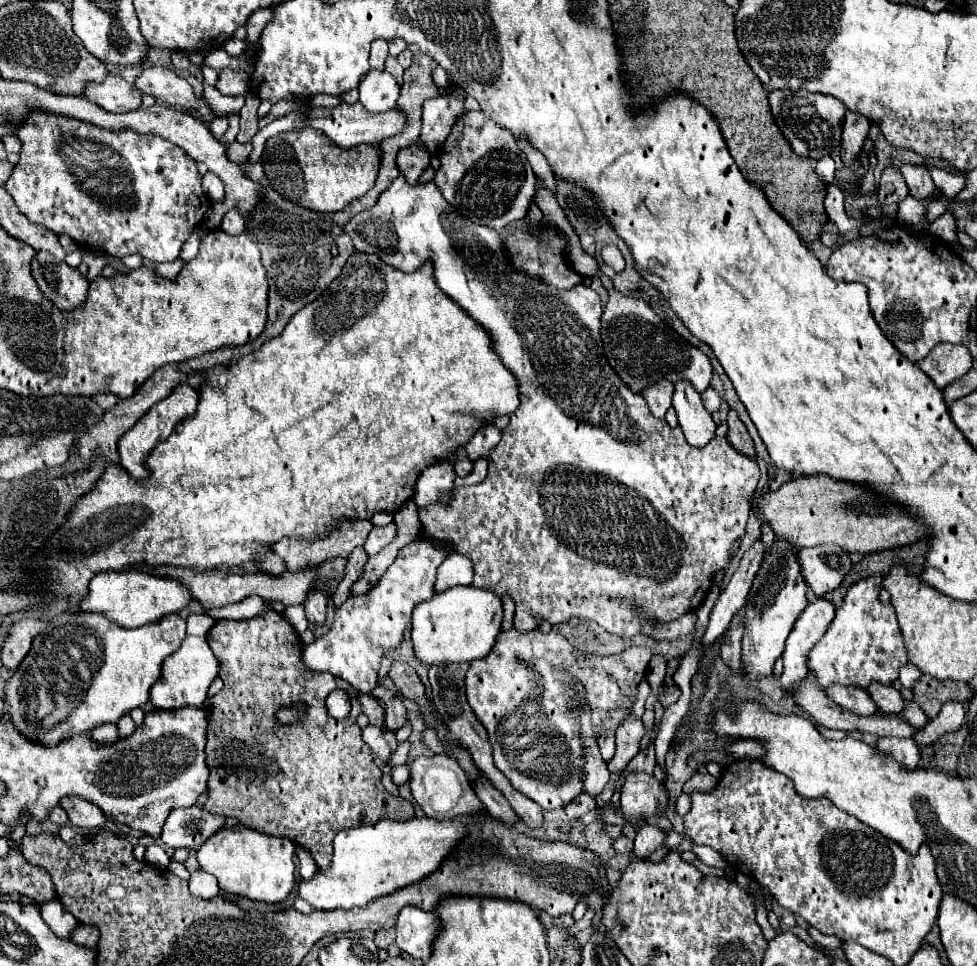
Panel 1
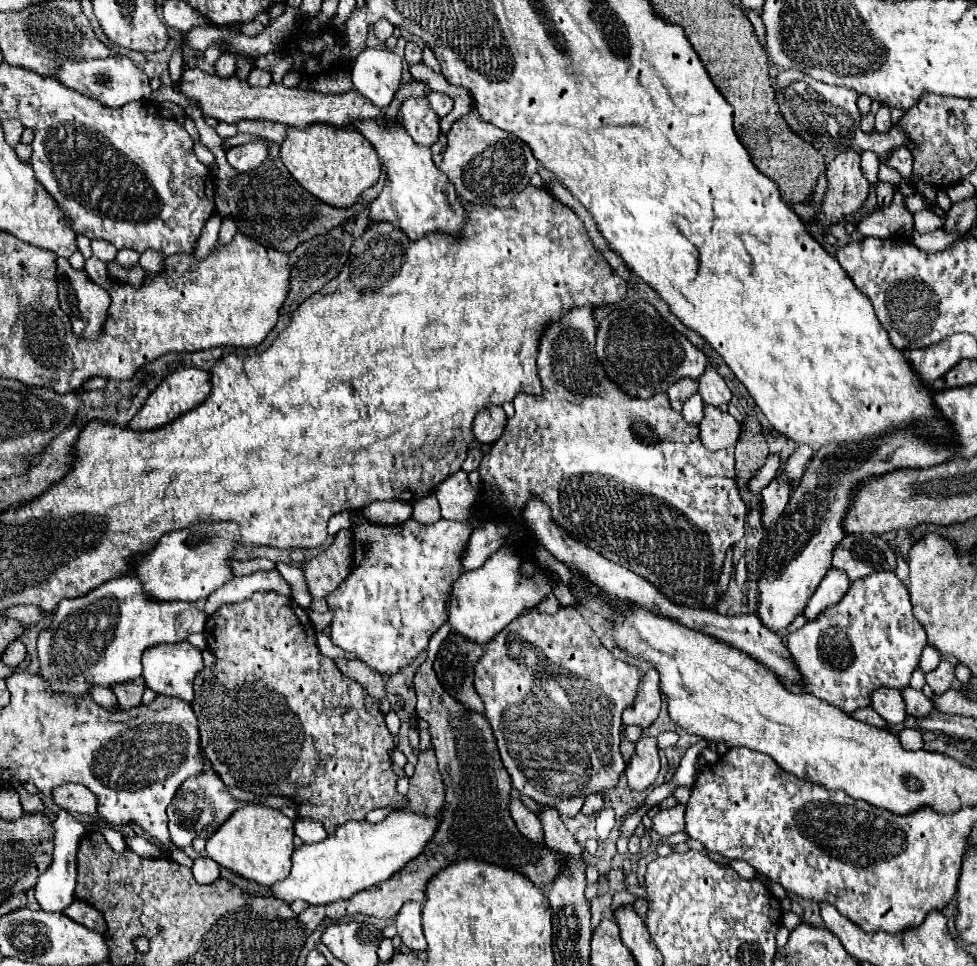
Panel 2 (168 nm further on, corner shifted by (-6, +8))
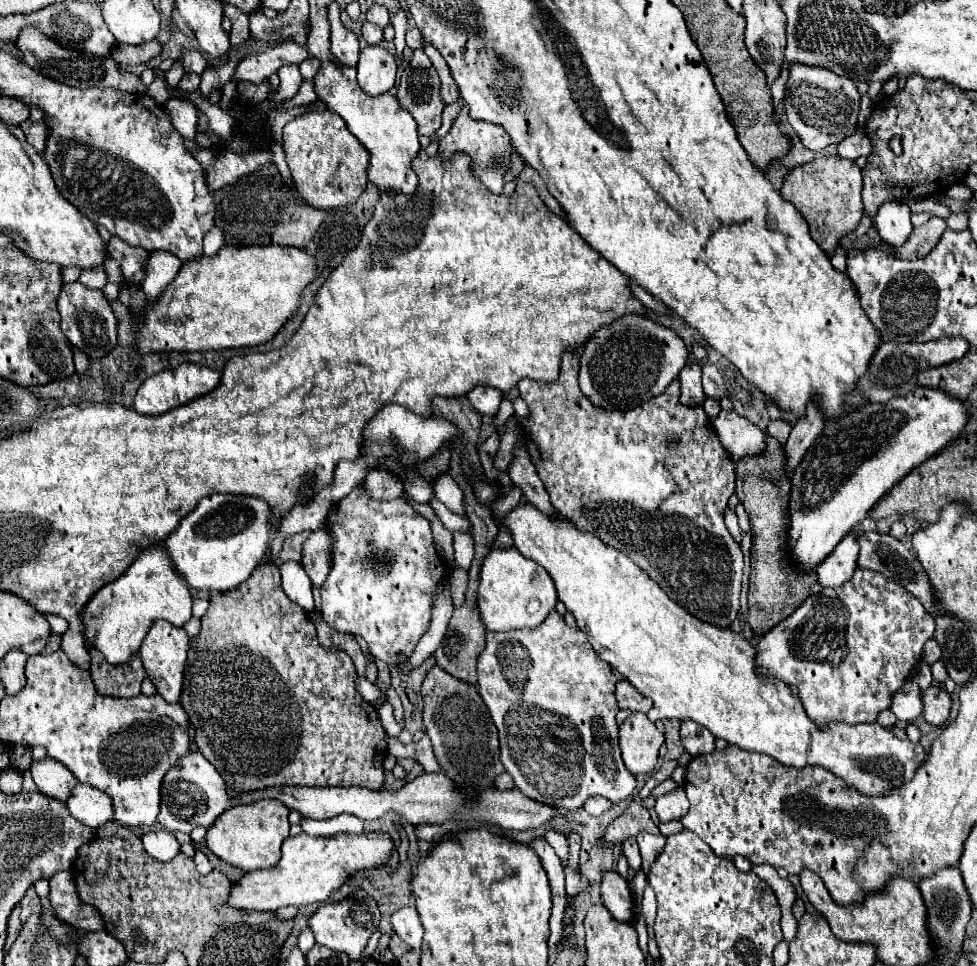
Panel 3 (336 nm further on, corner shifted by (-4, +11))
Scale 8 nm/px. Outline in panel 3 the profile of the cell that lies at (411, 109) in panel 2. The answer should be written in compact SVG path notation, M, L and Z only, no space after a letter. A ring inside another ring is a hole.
M422 49L414 51L410 65L404 69L396 97L414 117L418 133L432 137L440 127L444 103L440 99L440 77Z

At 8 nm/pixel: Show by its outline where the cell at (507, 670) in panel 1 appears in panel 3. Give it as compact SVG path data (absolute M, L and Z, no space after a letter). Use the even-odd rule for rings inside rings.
M552 611L538 627L534 629L512 629L512 631L504 631L504 633L494 633L488 631L486 633L486 647L478 657L478 693L484 699L492 721L500 733L500 761L506 769L506 773L514 779L516 787L526 795L526 797L534 797L534 801L546 803L546 805L556 805L558 809L568 809L568 811L576 811L584 805L586 799L594 797L594 795L602 795L606 799L610 799L612 803L618 803L622 799L628 799L634 793L636 787L636 779L632 773L628 773L628 769L622 763L620 757L620 747L618 747L618 725L616 725L616 713L618 713L618 705L616 705L616 697L614 697L614 685L616 685L616 677L612 673L612 667L592 649L590 641L586 639L586 635L578 629L572 629L566 625L564 617L558 615L556 611Z

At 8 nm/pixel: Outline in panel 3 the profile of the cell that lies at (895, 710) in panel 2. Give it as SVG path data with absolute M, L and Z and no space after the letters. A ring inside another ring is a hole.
M906 681L900 687L900 693L896 693L896 697L892 697L890 711L896 715L898 721L910 723L916 717L920 717L920 713L922 713L920 705L922 705L922 701L920 701L920 687L914 681Z

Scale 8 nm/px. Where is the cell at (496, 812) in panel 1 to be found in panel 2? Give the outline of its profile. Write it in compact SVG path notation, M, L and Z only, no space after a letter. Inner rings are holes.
M512 798L512 802L510 802L510 814L512 814L514 822L516 822L516 828L520 830L522 836L526 836L526 840L530 840L534 844L544 844L542 822L518 798Z

